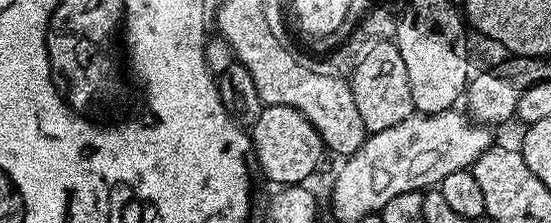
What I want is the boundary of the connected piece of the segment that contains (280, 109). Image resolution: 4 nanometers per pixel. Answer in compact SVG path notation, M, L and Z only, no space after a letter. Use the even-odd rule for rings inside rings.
M290 106L261 107L258 118L250 126L254 160L260 163L264 176L276 186L300 186L316 172L326 149L318 130L298 110Z

